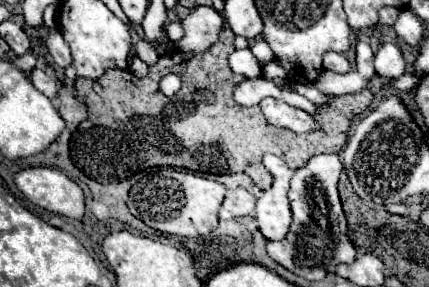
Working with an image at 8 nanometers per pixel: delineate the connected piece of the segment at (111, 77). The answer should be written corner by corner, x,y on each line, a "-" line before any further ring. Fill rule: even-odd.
226,27
206,53
166,53
150,67
150,73
144,79
138,79
128,69
108,71
108,75
96,83
76,79
76,91
88,107
88,119
78,125
70,139
70,159
86,175
84,181
90,187
94,201
102,201
110,207
110,217
128,223
146,235
156,233
126,207
130,187
152,167
178,167
206,175
244,171
258,187
268,189
272,185
272,175
262,165
266,153
280,155
290,169
302,167
314,155
338,153
346,145
348,127
354,115
370,107
374,99
368,89
350,95
330,95
330,103
320,105
312,115
320,125
318,131
302,135
286,131
270,125
258,105
242,107
234,101
234,87
246,77
236,75
228,67
228,55
232,51
234,33
-
170,61
180,63
170,67
-
168,73
176,73
182,79
182,89
172,99
158,89
158,81

